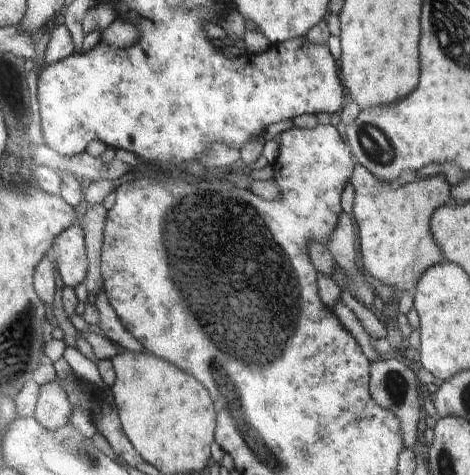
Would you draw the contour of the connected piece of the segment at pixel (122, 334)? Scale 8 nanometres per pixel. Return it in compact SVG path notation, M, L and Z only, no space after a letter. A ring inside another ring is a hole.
M102 287L102 291L96 295L96 309L99 313L99 327L104 331L107 339L113 340L114 344L121 346L128 351L142 352L145 348L142 343L129 333L117 312L112 307L106 289Z

